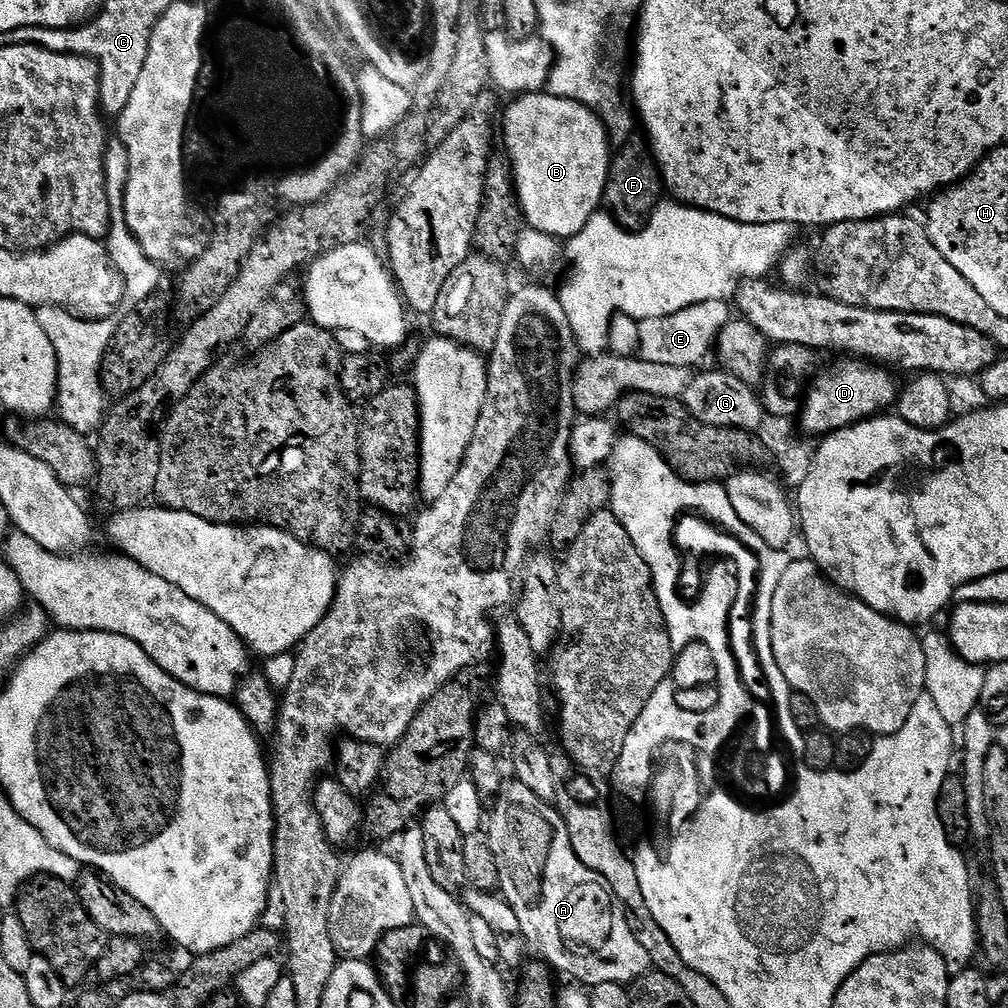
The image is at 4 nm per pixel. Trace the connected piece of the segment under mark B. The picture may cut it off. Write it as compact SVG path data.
M547 90L526 92L513 100L516 101L504 112L504 148L508 151L506 160L511 167L518 208L520 204L528 223L525 225L531 231L567 241L576 236L601 207L610 167L609 133L593 109L573 100L551 96Z

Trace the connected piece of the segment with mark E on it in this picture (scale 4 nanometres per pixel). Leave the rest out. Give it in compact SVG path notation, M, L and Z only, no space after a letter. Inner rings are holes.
M725 300L702 302L666 318L648 319L640 325L640 356L658 365L695 367L707 353L711 353L715 340L732 318L731 305Z

